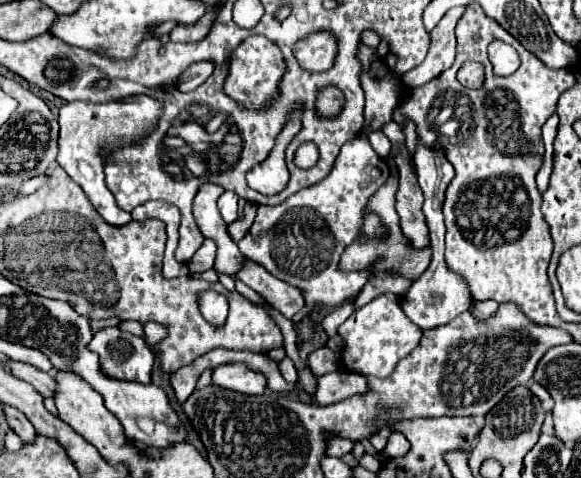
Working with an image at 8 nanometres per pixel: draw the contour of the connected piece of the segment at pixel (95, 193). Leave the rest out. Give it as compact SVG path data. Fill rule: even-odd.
M129 100L123 104L91 104L91 102L67 102L59 110L59 154L57 164L83 188L91 206L103 216L105 222L121 226L131 220L131 214L117 208L113 194L107 190L103 182L105 158L113 148L131 146L133 140L141 140L141 136L149 136L157 122L145 122L145 116L125 116Z

